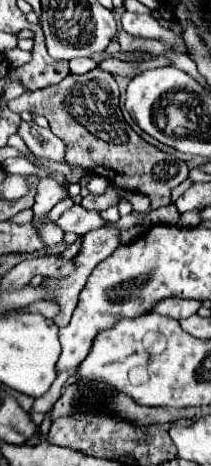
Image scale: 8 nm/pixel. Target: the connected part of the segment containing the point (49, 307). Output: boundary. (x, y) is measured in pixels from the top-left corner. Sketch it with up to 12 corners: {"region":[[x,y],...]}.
{"region":[[37,302],[25,312],[37,312],[45,318],[55,318],[61,312],[57,302]]}

